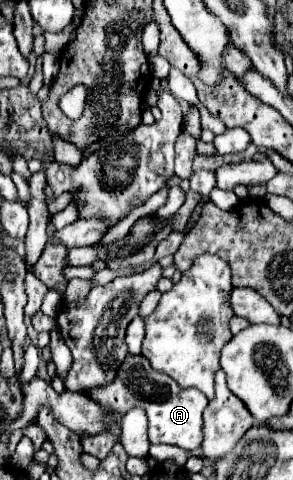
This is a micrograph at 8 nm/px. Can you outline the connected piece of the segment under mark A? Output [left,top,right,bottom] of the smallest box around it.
[88,356,208,452]

